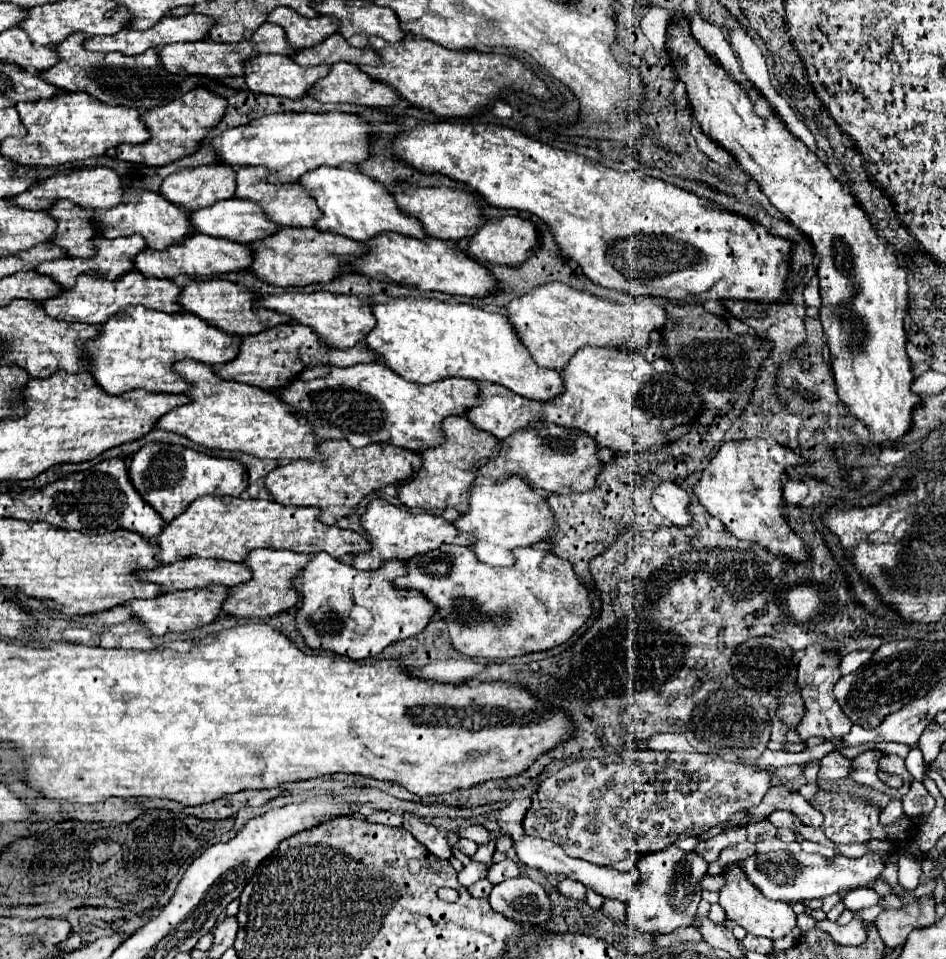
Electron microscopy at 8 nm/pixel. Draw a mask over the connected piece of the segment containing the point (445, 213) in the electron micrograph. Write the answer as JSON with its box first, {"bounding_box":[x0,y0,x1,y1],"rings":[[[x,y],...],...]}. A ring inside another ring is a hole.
{"bounding_box":[394,188,480,240],"rings":[[[408,188],[404,192],[396,192],[394,200],[398,204],[398,208],[416,218],[422,226],[424,232],[432,238],[440,238],[440,240],[462,240],[462,238],[470,238],[478,228],[480,228],[480,208],[474,202],[474,196],[466,190],[460,188]]]}

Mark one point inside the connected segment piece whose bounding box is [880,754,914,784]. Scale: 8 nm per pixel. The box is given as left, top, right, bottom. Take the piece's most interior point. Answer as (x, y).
(891, 764)

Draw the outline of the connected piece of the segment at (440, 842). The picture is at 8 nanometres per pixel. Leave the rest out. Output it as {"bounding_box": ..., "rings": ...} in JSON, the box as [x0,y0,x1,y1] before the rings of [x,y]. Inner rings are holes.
{"bounding_box":[404,812,452,860],"rings":[[[406,812],[404,814],[404,828],[408,828],[416,836],[416,840],[420,844],[424,844],[436,858],[448,860],[452,856],[452,848],[450,848],[446,836],[430,822],[424,822],[422,818]]]}

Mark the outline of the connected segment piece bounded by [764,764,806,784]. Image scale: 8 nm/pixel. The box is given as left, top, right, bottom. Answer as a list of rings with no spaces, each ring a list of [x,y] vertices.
[[[796,764],[796,766],[784,766],[784,768],[772,768],[772,766],[766,766],[764,770],[772,776],[772,782],[774,784],[782,784],[780,780],[790,780],[790,778],[798,778],[802,776],[806,764]]]

